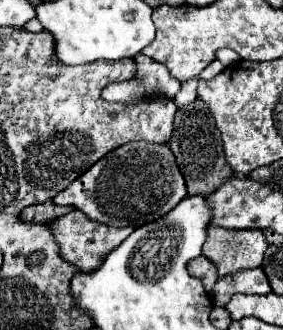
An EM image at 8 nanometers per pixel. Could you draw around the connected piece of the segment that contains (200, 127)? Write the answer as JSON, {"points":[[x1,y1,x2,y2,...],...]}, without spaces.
{"points":[[196,99,192,103,192,107,186,107,186,111,176,113,174,135,170,137,168,147,172,149,172,153,178,161,178,167,184,175,184,181,186,181,186,187,188,187,188,197,192,197,192,195,208,197,222,183,232,179,232,169,224,159,222,139,218,135,218,129,214,125,210,111,206,111,206,105,200,99]]}

